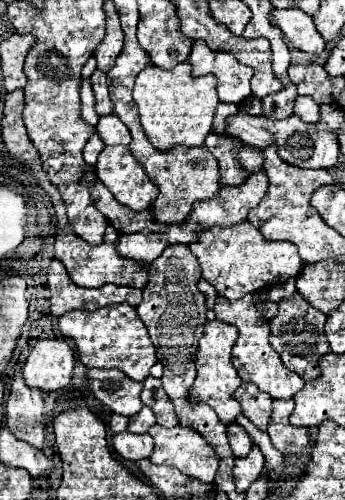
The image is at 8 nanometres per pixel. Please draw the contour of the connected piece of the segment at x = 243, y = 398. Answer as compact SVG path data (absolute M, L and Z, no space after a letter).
M246 382L232 396L240 402L242 414L250 422L254 422L260 430L268 428L268 420L272 412L272 398L268 394L260 392L258 386L252 386L252 382Z

